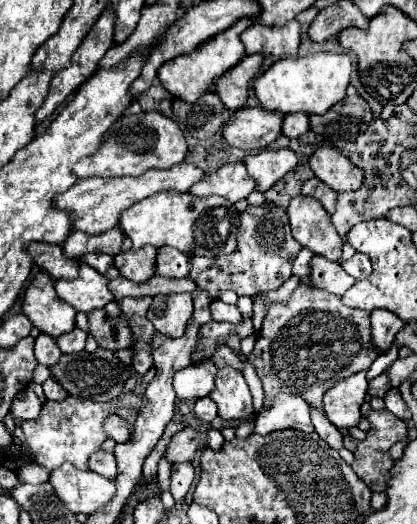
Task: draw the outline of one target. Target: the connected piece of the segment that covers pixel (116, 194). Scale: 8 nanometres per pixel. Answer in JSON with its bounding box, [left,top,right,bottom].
[56,162,206,234]

